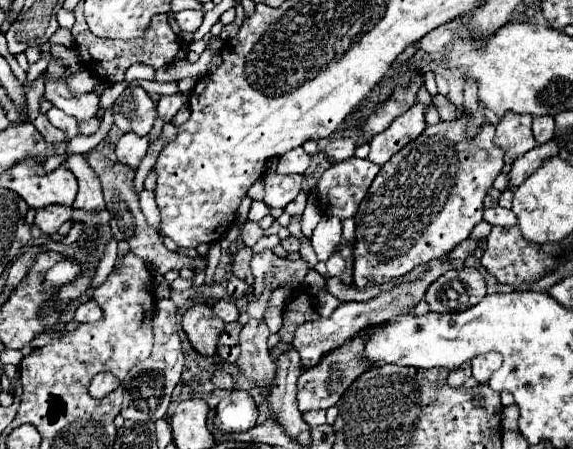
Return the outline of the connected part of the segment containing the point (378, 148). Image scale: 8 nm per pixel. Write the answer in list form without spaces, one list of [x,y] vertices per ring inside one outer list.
[[[416,102],[408,112],[404,112],[398,118],[394,118],[392,124],[384,132],[376,134],[370,140],[368,160],[372,160],[372,162],[382,166],[402,146],[406,146],[416,136],[420,136],[424,126],[426,126],[426,122],[424,122],[424,106],[420,102]]]

